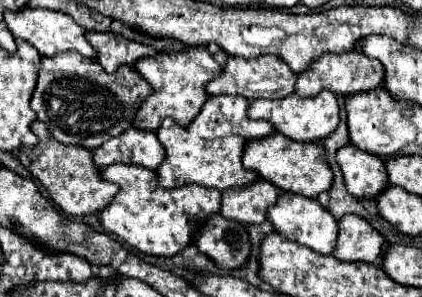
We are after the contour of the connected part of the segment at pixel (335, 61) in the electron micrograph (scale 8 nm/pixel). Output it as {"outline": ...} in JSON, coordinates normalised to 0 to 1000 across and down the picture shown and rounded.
{"outline":[[[827,168],[813,182],[765,182],[751,209],[737,209],[727,236],[704,249],[699,276],[699,316],[704,323],[746,323],[756,303],[780,296],[789,316],[841,316],[841,310],[865,310],[903,290],[908,269],[908,222],[889,209],[884,195],[870,195],[851,168]]]}

